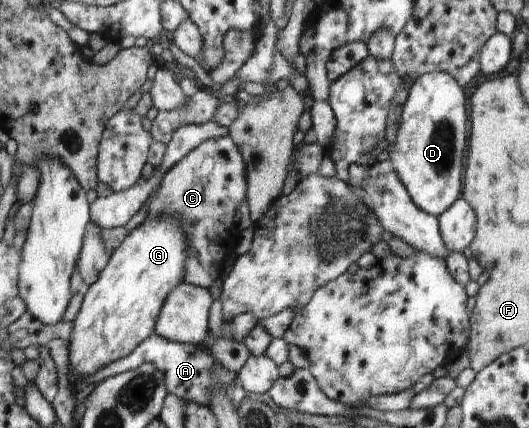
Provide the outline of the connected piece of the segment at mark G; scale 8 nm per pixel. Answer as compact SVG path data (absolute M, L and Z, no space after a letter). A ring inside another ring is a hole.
M164 216L160 220L148 218L127 234L123 243L111 254L98 280L86 290L79 314L72 322L74 328L67 343L68 368L72 382L76 386L76 393L89 384L88 376L128 356L142 341L152 336L166 296L178 284L185 282L186 258L188 258L188 240L176 216Z

